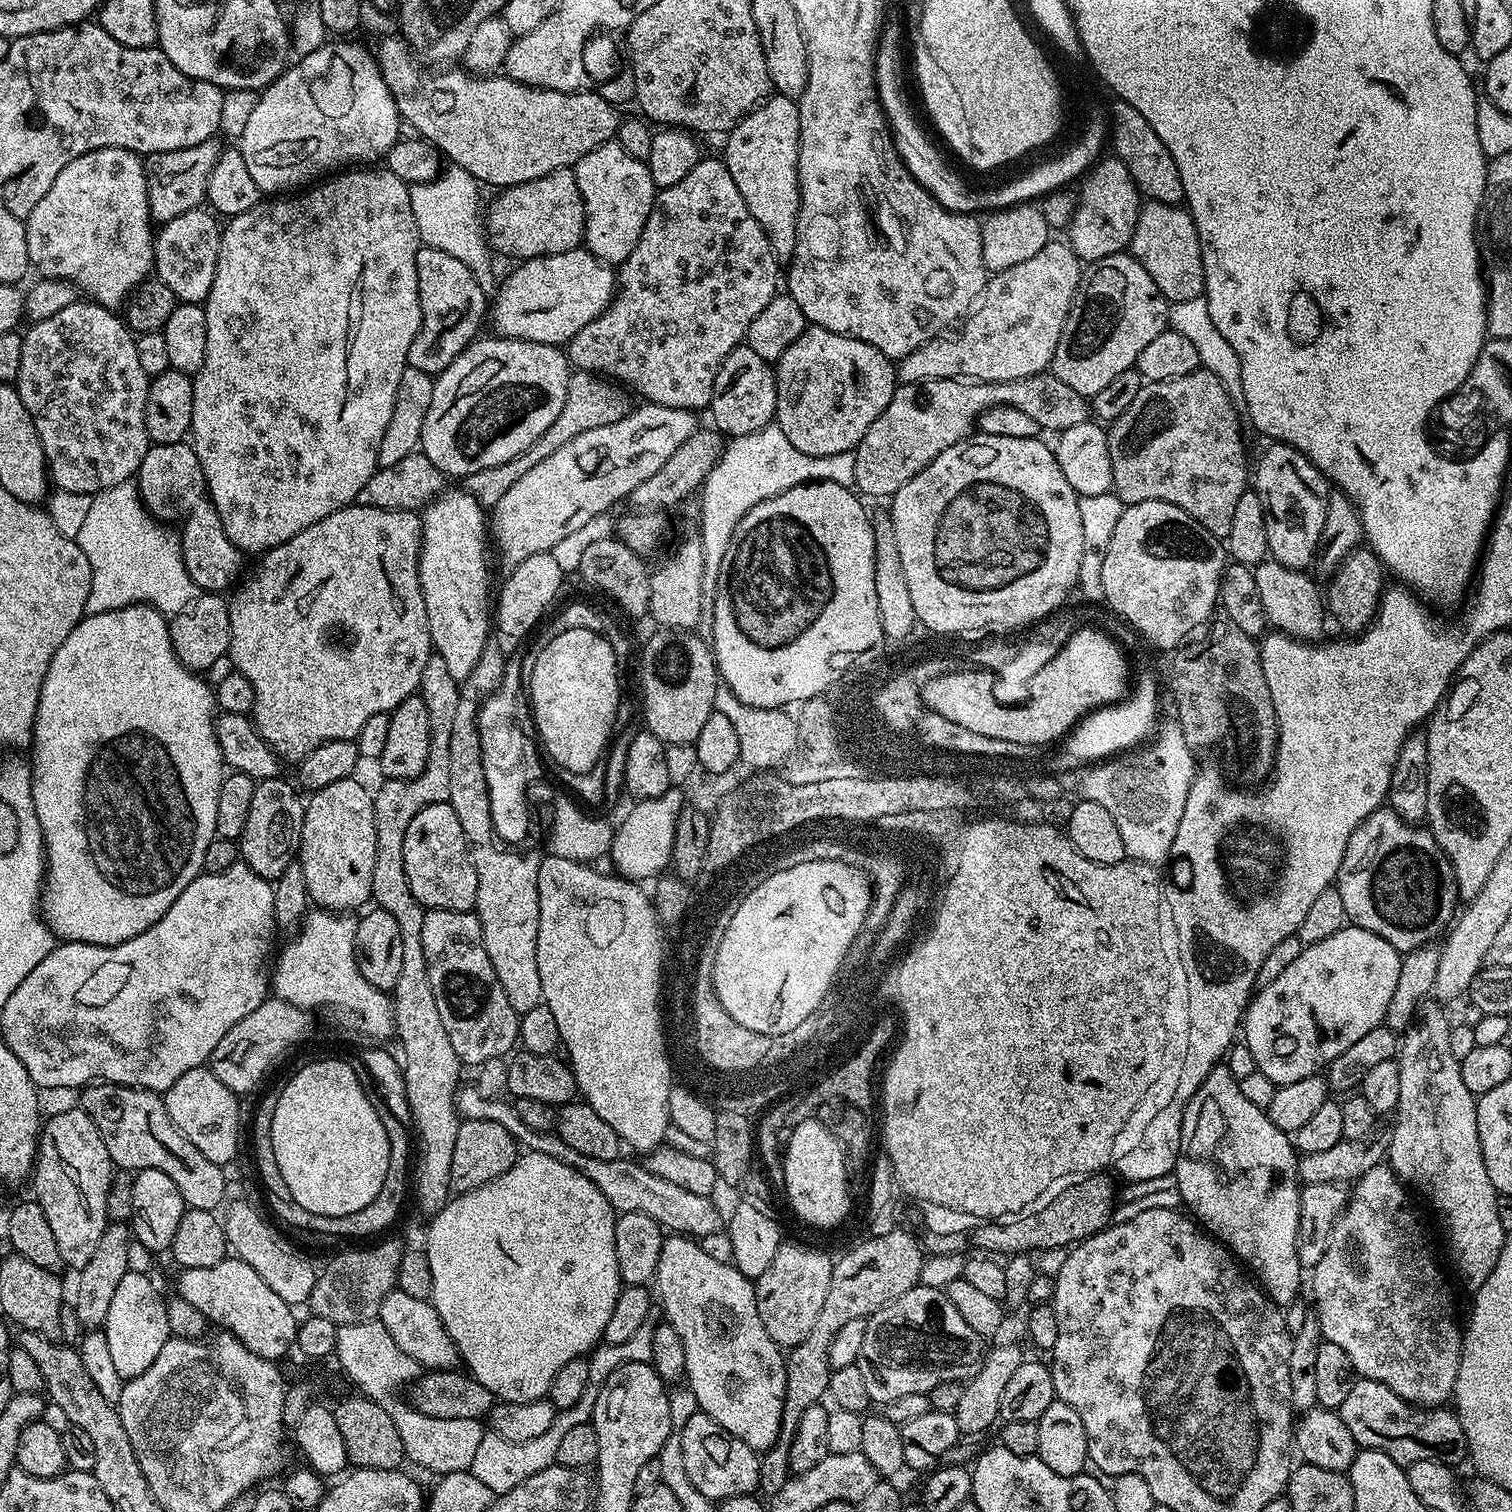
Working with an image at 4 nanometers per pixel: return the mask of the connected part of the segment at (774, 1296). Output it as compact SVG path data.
M784 1242L778 1254L774 1254L770 1266L766 1266L766 1270L754 1281L758 1318L762 1318L766 1334L770 1334L780 1349L790 1350L798 1346L806 1339L806 1334L810 1334L814 1322L818 1322L822 1302L826 1302L826 1290L830 1290L833 1263L833 1257L816 1248Z

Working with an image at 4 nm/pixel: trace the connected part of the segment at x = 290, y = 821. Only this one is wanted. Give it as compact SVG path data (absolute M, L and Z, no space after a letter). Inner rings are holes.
M284 778L261 780L250 801L250 815L246 817L246 830L239 838L243 863L249 864L264 880L277 881L286 868L297 859L302 838L304 805L301 793L284 781ZM300 796L301 800L300 800Z

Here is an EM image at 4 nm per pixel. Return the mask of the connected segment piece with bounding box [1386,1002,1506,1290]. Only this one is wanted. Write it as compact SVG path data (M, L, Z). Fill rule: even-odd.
M1421 1003L1416 1009L1416 1017L1404 1029L1399 1041L1398 1106L1394 1113L1396 1124L1391 1125L1392 1137L1386 1160L1397 1178L1409 1189L1417 1188L1428 1199L1429 1206L1436 1211L1441 1226L1445 1228L1444 1236L1452 1251L1453 1266L1460 1271L1469 1289L1475 1290L1482 1286L1482 1282L1486 1282L1486 1278L1490 1278L1490 1270L1494 1270L1494 1262L1498 1262L1506 1233L1502 1221L1498 1219L1498 1193L1494 1182L1490 1182L1490 1174L1486 1174L1486 1162L1482 1158L1476 1117L1477 1097L1466 1090L1460 1061L1450 1051L1450 1019L1440 1009L1443 1007L1439 1003L1428 1003Z

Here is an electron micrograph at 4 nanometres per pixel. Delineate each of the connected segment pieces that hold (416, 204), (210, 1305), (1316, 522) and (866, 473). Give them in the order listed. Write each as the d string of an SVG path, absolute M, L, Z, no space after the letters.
M448 166L441 171L440 175L434 180L428 180L424 184L413 184L409 187L408 193L410 194L410 210L414 210L414 222L418 222L418 234L420 235L421 245L425 248L433 248L434 250L443 250L446 254L452 255L454 258L458 258L458 262L462 262L462 266L466 266L474 274L474 278L477 282L488 282L490 276L498 276L497 269L492 265L492 256L494 257L493 249L488 243L486 235L486 220L482 215L482 204L480 208L480 191L482 191L481 185L474 179L471 174L466 170L455 166Z
M226 1258L222 1262L218 1262L218 1266L202 1266L201 1268L185 1268L179 1273L181 1276L176 1280L176 1288L178 1291L179 1299L190 1302L190 1306L194 1306L194 1310L198 1310L204 1315L205 1321L211 1322L213 1320L216 1326L221 1329L227 1330L234 1333L246 1347L252 1351L254 1354L258 1354L262 1358L273 1362L280 1362L280 1359L287 1354L288 1351L293 1351L294 1345L296 1343L296 1330L298 1327L298 1316L295 1316L293 1305L282 1302L282 1298L278 1298L278 1294L274 1294L274 1290L270 1290L270 1286L266 1286L266 1282L262 1282L262 1278L258 1278L256 1271L251 1268L251 1266L246 1266L246 1262L237 1260L235 1258Z
M1279 442L1267 446L1260 461L1254 464L1254 490L1264 497L1268 550L1271 559L1282 566L1304 570L1315 561L1316 548L1320 545L1330 481L1297 448Z
M1051 371L1018 378L1014 382L993 384L981 384L967 378L900 384L886 410L874 418L874 426L866 430L862 442L854 450L855 487L865 497L895 496L906 482L910 482L910 478L926 470L942 450L950 450L950 446L960 444L973 435L982 413L994 406L1014 406L1023 410L1038 422L1041 430L1048 431L1049 428L1053 434L1070 430L1070 426L1078 426L1078 422L1090 419L1090 404L1086 397L1078 394L1078 390L1070 390L1070 386L1053 376Z

